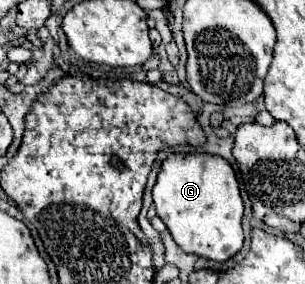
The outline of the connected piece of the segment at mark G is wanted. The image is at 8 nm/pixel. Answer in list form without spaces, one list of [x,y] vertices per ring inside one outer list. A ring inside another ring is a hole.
[[[169,155],[153,187],[157,217],[185,251],[211,261],[227,261],[243,247],[243,201],[233,167],[215,155]]]

